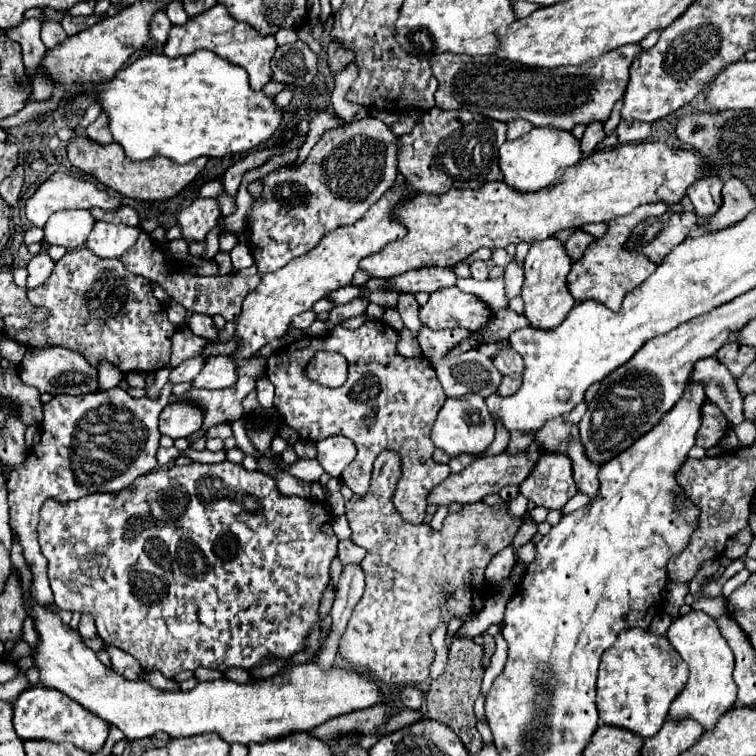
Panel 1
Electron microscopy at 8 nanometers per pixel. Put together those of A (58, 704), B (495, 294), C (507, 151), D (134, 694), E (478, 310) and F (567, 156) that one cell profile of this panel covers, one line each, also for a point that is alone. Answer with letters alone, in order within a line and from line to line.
A
B
C F
D
E

